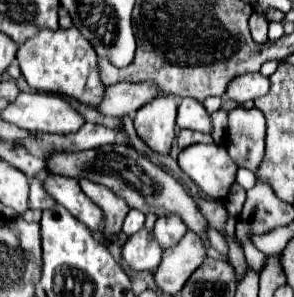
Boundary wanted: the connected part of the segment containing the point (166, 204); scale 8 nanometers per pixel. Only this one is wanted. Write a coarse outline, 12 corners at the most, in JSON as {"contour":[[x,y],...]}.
{"contour":[[131,146],[57,152],[49,172],[89,178],[131,208],[179,216],[207,220],[163,168]]}

